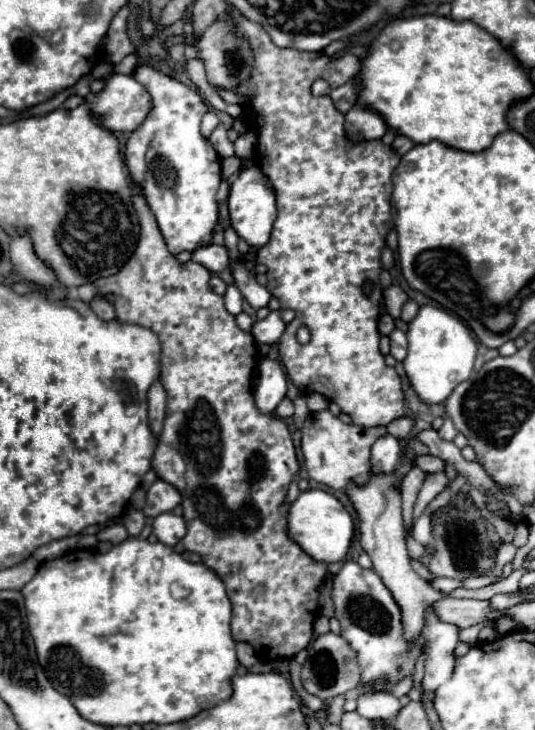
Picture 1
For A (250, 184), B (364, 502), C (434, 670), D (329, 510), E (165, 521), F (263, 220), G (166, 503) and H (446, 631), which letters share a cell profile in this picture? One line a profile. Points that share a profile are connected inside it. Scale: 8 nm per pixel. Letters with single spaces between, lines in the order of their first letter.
A F
B
C H
D
E
G

